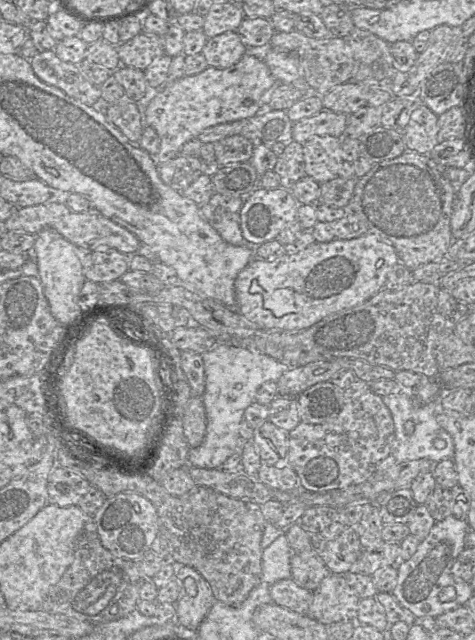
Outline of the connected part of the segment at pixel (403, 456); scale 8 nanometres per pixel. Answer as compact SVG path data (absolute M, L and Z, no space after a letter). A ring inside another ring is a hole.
M413 391L382 398L384 404L390 410L394 422L395 436L391 446L391 455L395 457L398 463L418 459L427 459L433 462L447 458L453 459L455 452L453 438L436 421L436 415L441 411L439 407L440 396L437 400L427 404L417 403L413 397ZM407 421L414 423L414 432L410 435L404 432L404 424Z

